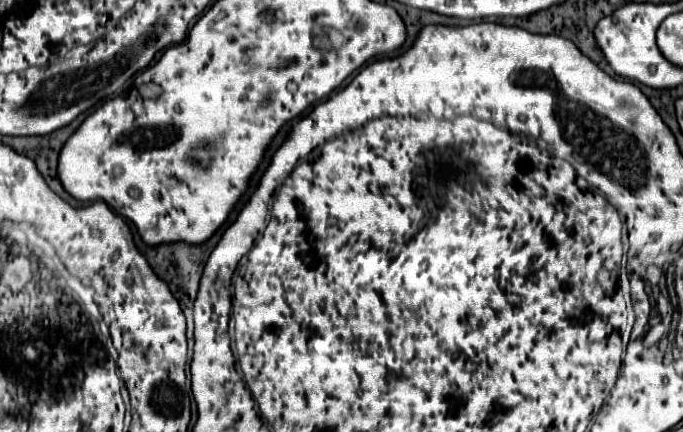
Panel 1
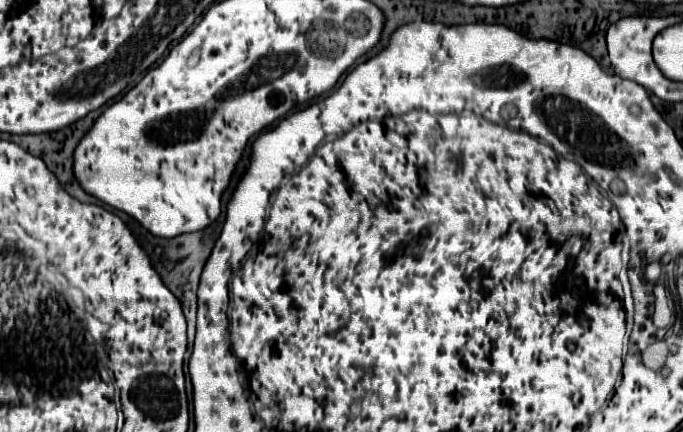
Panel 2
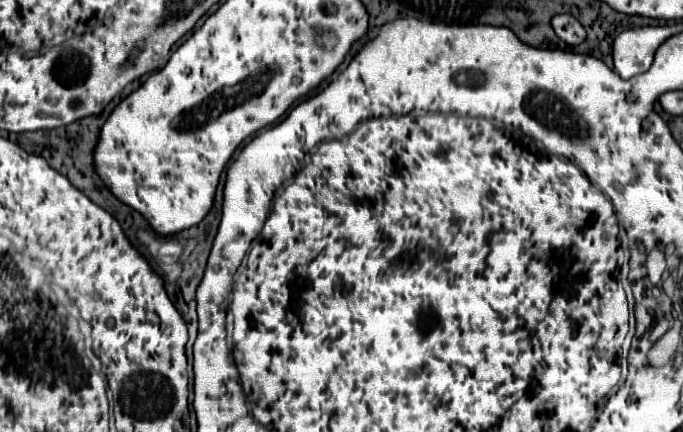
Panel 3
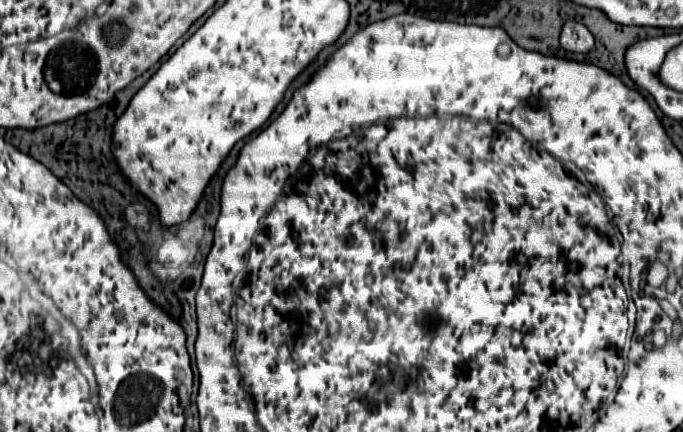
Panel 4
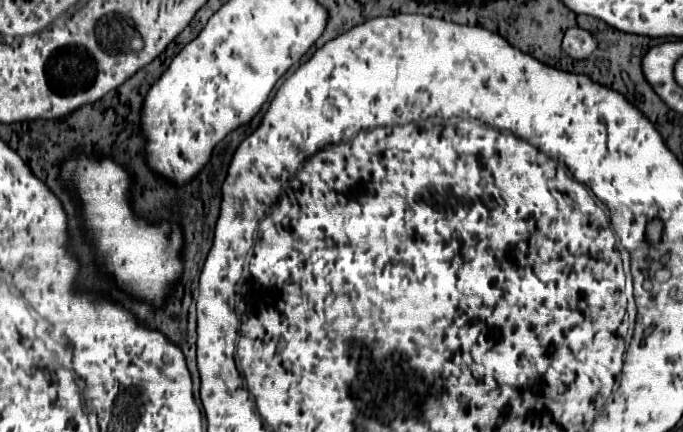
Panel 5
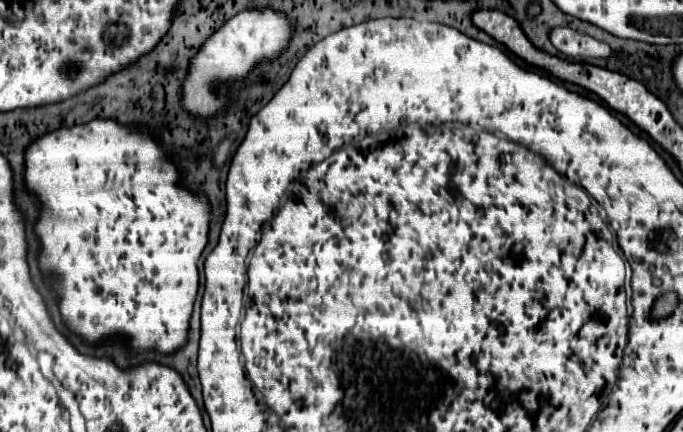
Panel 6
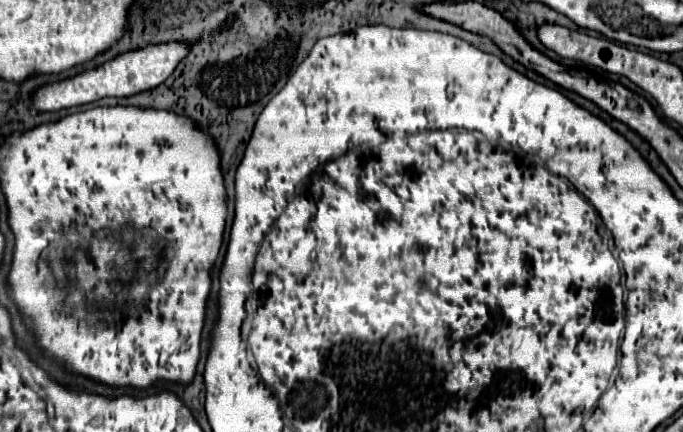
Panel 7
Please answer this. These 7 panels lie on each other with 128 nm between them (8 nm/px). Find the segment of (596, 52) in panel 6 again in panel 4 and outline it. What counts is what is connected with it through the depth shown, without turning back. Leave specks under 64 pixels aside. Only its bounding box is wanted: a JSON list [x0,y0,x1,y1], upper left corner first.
[560,20,594,52]

